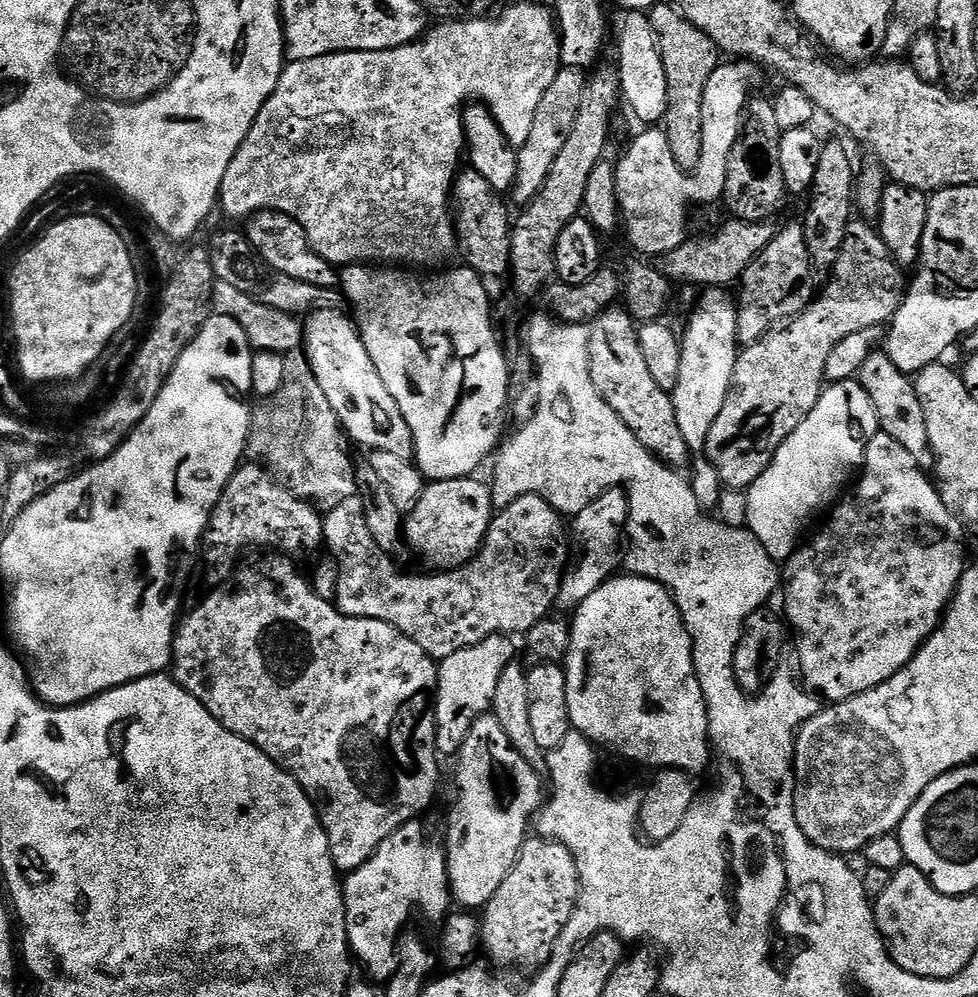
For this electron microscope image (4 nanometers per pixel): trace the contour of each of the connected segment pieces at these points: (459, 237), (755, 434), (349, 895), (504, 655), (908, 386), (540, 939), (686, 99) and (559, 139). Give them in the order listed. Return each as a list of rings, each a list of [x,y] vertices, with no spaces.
[[[464,170],[457,175],[454,185],[454,227],[458,256],[467,267],[473,268],[481,278],[500,276],[510,268],[510,246],[512,245],[513,217],[508,217],[509,205],[505,197],[495,192],[482,178],[482,174]]]
[[[860,218],[853,219],[848,228],[848,237],[838,254],[838,262],[827,277],[829,280],[824,293],[822,288],[803,312],[793,316],[783,326],[766,333],[758,342],[747,345],[739,353],[733,370],[732,388],[725,398],[721,413],[714,418],[714,426],[710,429],[703,449],[707,459],[720,469],[725,489],[747,490],[770,466],[770,462],[776,457],[778,446],[782,446],[782,442],[790,438],[794,430],[798,430],[810,410],[814,410],[825,383],[824,371],[826,358],[830,358],[830,350],[834,350],[834,346],[838,346],[838,342],[842,342],[846,334],[855,334],[870,326],[887,325],[900,308],[906,291],[905,273],[892,259],[879,231],[868,224],[871,223]]]
[[[417,818],[403,824],[393,836],[382,842],[369,860],[358,866],[358,870],[343,877],[348,947],[351,955],[364,963],[369,981],[391,980],[396,971],[398,941],[409,927],[412,908],[417,908],[426,919],[437,922],[449,915],[448,904],[451,905],[453,899],[448,887],[446,848],[424,829],[424,822]]]
[[[491,636],[450,658],[439,661],[436,673],[436,750],[441,757],[455,757],[466,742],[476,719],[491,709],[502,670],[517,659],[512,636]]]
[[[877,350],[862,362],[862,370],[858,374],[860,385],[870,394],[870,402],[874,402],[874,410],[878,414],[880,431],[890,434],[894,442],[900,443],[914,457],[914,462],[925,470],[936,467],[936,459],[930,446],[930,434],[926,434],[926,414],[922,410],[922,402],[918,402],[916,385],[909,373],[898,370],[887,351]]]
[[[539,834],[525,839],[510,874],[506,874],[506,882],[498,886],[494,898],[482,909],[483,951],[485,948],[491,963],[501,964],[496,965],[501,969],[539,969],[549,963],[558,934],[570,922],[579,897],[580,875],[570,850],[555,838]]]
[[[662,2],[658,6],[650,9],[652,25],[658,34],[660,43],[660,53],[662,54],[662,66],[666,66],[666,94],[668,95],[668,105],[664,115],[663,127],[668,127],[668,152],[672,155],[671,163],[683,172],[693,173],[702,158],[702,94],[706,94],[706,82],[710,82],[710,74],[720,67],[722,63],[722,53],[717,48],[710,37],[702,34],[694,22],[690,22],[680,13],[671,2]]]
[[[561,67],[554,82],[550,82],[546,94],[542,94],[542,102],[538,102],[538,110],[534,116],[534,127],[530,130],[530,138],[519,145],[516,152],[518,174],[510,193],[513,205],[528,204],[538,194],[538,190],[542,190],[550,174],[550,166],[554,166],[562,146],[566,146],[566,138],[570,138],[570,130],[574,130],[574,121],[578,119],[578,110],[582,107],[582,93],[585,91],[585,69]]]

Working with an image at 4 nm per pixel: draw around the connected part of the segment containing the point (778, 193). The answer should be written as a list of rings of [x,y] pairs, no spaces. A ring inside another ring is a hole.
[[[749,99],[744,113],[744,123],[740,136],[734,142],[734,150],[730,150],[730,162],[726,170],[726,186],[722,204],[733,212],[740,222],[768,222],[772,215],[784,204],[789,195],[786,182],[782,182],[782,162],[778,159],[780,145],[780,127],[772,100]]]

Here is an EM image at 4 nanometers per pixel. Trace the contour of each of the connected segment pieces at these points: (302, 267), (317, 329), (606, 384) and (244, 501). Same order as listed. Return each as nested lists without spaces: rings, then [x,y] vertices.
[[[257,212],[246,220],[246,235],[254,250],[273,273],[290,278],[298,278],[302,282],[310,282],[310,286],[319,288],[336,288],[338,272],[326,258],[312,251],[310,242],[306,238],[306,230],[294,218],[281,212]]]
[[[315,308],[303,317],[302,347],[314,370],[314,378],[318,378],[318,386],[322,386],[330,406],[334,406],[334,414],[349,441],[357,440],[364,450],[398,454],[398,458],[412,460],[414,449],[410,426],[406,426],[398,402],[390,398],[386,382],[378,378],[378,370],[374,370],[374,362],[370,354],[366,354],[366,346],[353,317],[342,313],[340,308]]]
[[[613,306],[591,321],[588,361],[594,390],[598,390],[610,410],[614,410],[614,414],[626,422],[634,438],[638,438],[638,442],[642,442],[642,446],[646,446],[646,450],[657,456],[662,463],[684,466],[680,464],[687,462],[690,451],[678,427],[672,397],[650,375],[646,358],[642,355],[637,321],[632,319],[627,308]]]
[[[244,462],[237,468],[235,474],[230,478],[228,485],[222,490],[222,494],[218,498],[218,502],[212,511],[212,517],[208,520],[208,528],[204,531],[204,538],[202,541],[202,556],[205,556],[212,564],[224,564],[231,556],[239,554],[243,548],[260,548],[256,550],[271,550],[276,554],[297,554],[301,552],[302,555],[308,556],[311,552],[321,551],[324,542],[324,516],[318,511],[316,505],[308,503],[308,501],[298,498],[288,489],[287,484],[276,479],[267,468],[255,463]]]

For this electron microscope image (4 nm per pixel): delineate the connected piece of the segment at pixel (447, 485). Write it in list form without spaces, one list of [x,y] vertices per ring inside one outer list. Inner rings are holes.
[[[477,478],[462,480],[434,480],[425,487],[424,493],[418,498],[414,510],[407,513],[403,521],[404,539],[429,564],[432,570],[460,568],[467,564],[484,545],[488,528],[492,525],[494,509],[492,507],[492,490],[487,483]]]

